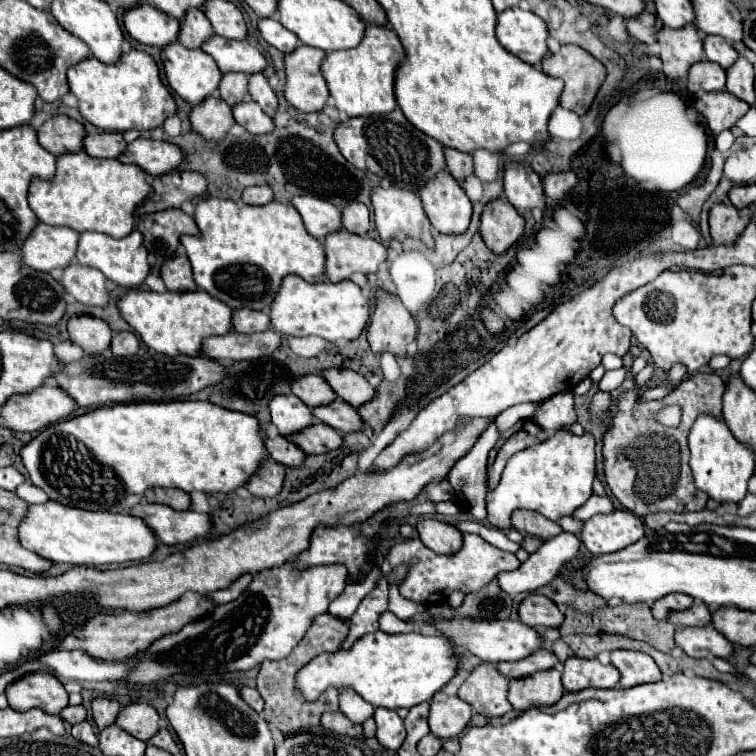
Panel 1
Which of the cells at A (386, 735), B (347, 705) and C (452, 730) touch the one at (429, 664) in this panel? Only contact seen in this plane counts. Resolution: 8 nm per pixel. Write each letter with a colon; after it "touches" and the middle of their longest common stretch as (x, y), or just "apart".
A: touches (385, 707)
B: touches (359, 695)
C: touches (434, 694)

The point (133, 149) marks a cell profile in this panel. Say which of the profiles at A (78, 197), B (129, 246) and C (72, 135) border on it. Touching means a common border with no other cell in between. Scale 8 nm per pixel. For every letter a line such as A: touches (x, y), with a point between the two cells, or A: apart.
A: touches (132, 164)
B: apart
C: apart

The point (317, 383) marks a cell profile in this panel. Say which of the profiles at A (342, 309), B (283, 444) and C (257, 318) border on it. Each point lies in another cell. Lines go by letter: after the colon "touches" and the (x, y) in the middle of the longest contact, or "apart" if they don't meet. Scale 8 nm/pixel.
A: apart
B: apart
C: apart

